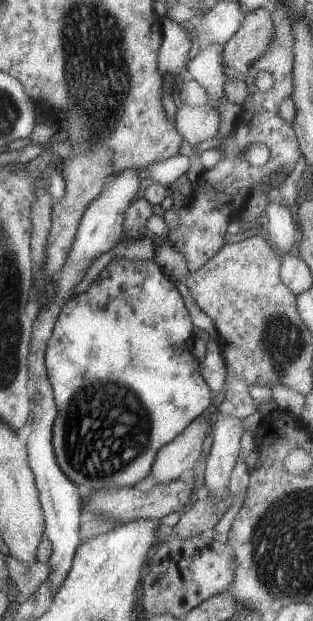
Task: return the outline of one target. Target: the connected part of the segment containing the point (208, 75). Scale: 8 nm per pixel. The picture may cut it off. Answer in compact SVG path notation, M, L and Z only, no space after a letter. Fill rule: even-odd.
M225 45L207 46L187 64L189 76L206 88L208 104L215 109L222 104L220 100L228 101L225 88L229 77L223 63L224 49Z

